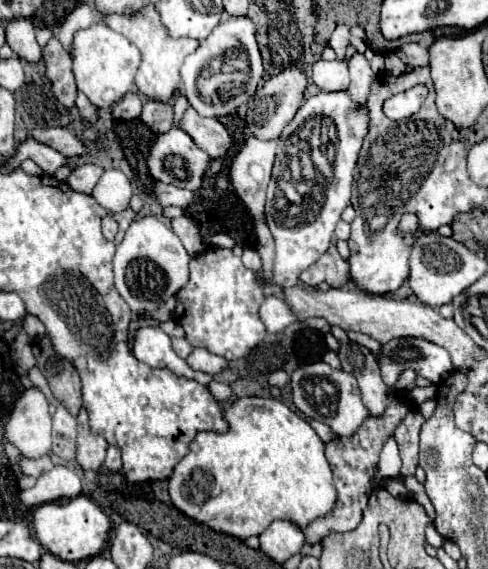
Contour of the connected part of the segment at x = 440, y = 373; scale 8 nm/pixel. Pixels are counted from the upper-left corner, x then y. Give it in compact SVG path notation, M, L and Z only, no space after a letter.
M416 337L390 339L382 345L376 361L388 387L398 381L404 369L414 369L416 375L426 377L432 383L444 381L454 371L452 359L444 347Z

